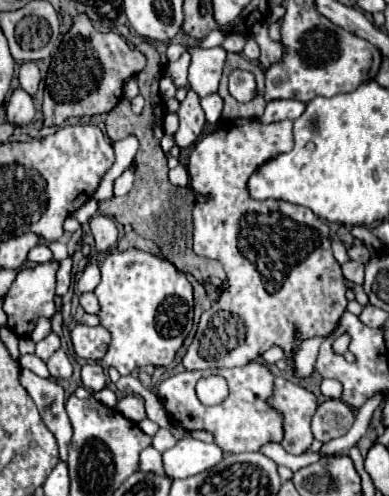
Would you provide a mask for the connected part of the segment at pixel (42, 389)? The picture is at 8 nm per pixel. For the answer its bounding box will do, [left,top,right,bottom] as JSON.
[21,371,71,459]

